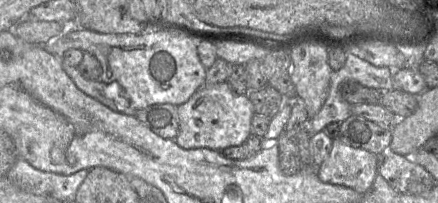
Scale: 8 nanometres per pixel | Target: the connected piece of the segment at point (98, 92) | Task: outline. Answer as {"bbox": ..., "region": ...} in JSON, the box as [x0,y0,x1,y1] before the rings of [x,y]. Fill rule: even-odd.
{"bbox":[63,64,134,115],"region":[[[63,64],[63,68],[76,87],[84,94],[96,99],[115,112],[126,115],[134,113],[130,107],[128,98],[116,84],[88,80],[80,74],[76,67],[67,64]]]}

